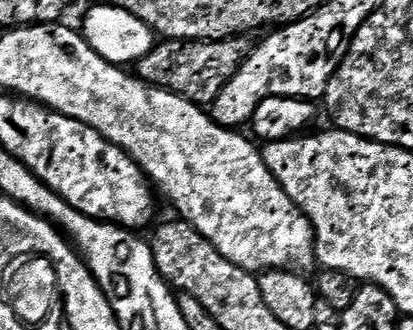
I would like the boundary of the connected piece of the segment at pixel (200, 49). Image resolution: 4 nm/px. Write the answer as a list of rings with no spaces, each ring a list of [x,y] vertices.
[[[245,38],[212,42],[165,40],[154,46],[142,60],[137,61],[135,72],[140,79],[154,88],[165,88],[168,92],[176,92],[192,104],[209,106],[249,57],[251,44],[247,41]]]

